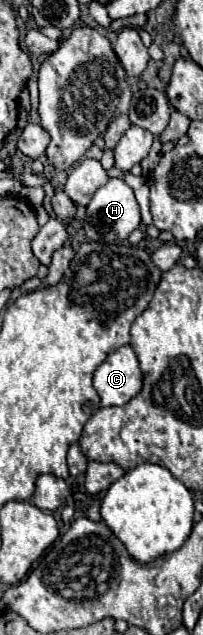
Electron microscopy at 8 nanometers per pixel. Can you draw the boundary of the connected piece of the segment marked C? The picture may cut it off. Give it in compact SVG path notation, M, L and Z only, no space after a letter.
M122 346L108 354L94 372L94 388L102 406L124 406L140 392L142 372L132 346Z

